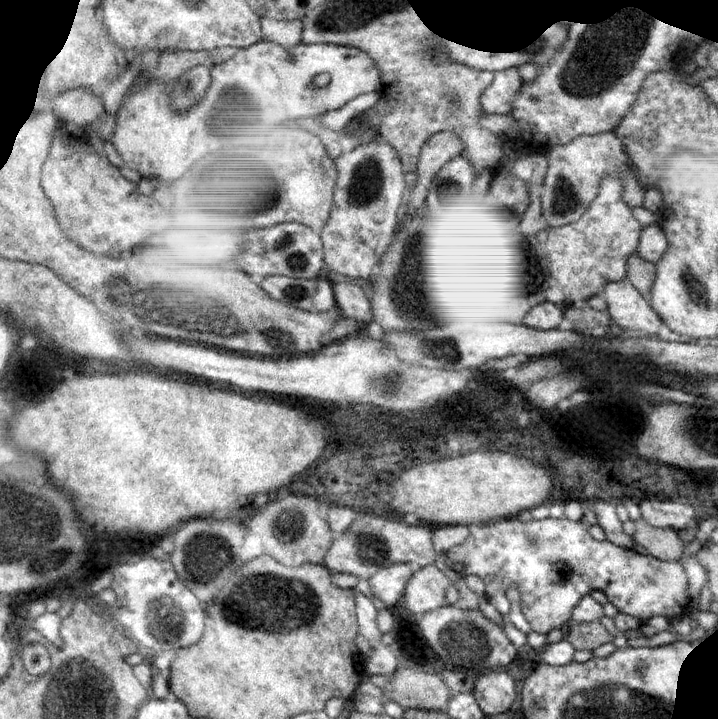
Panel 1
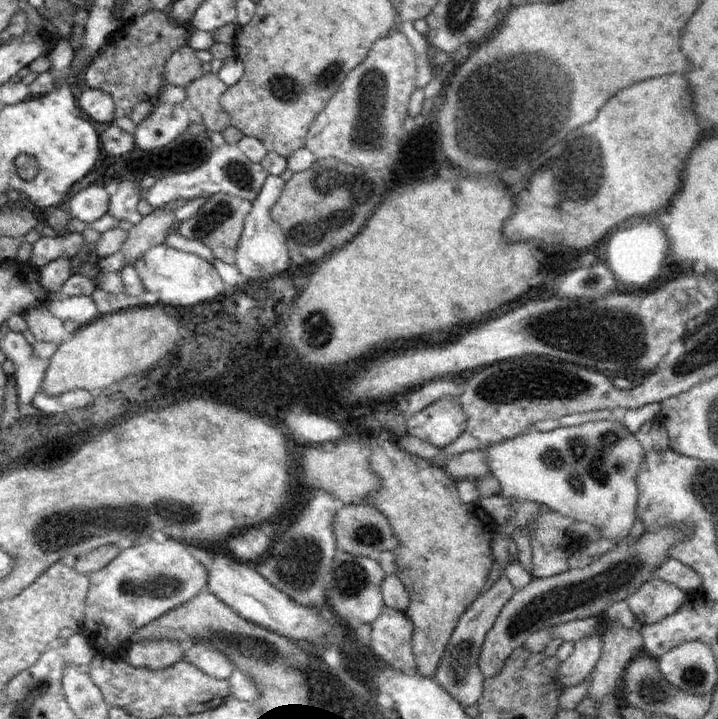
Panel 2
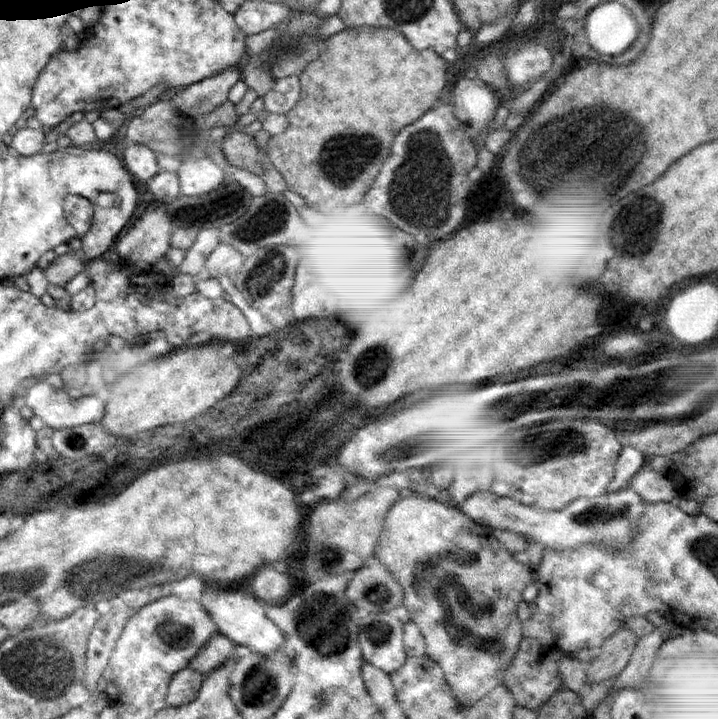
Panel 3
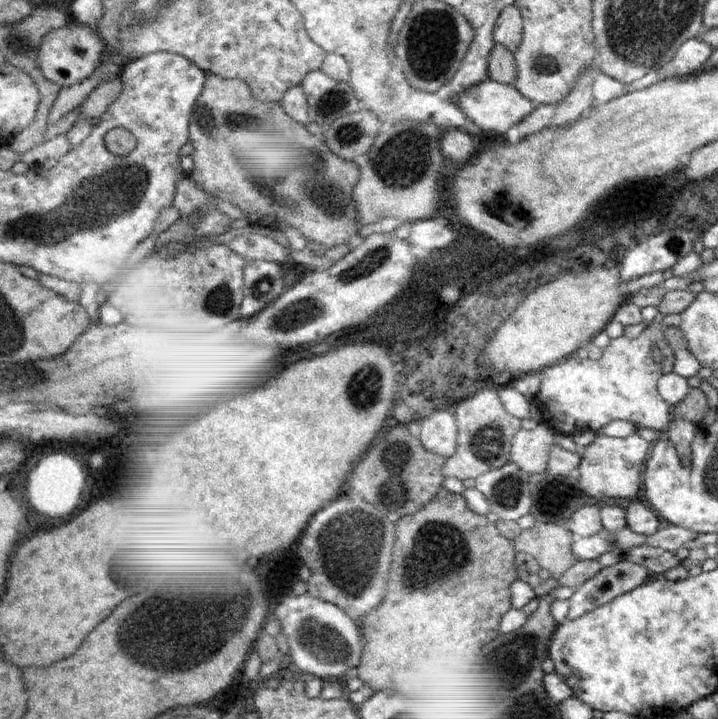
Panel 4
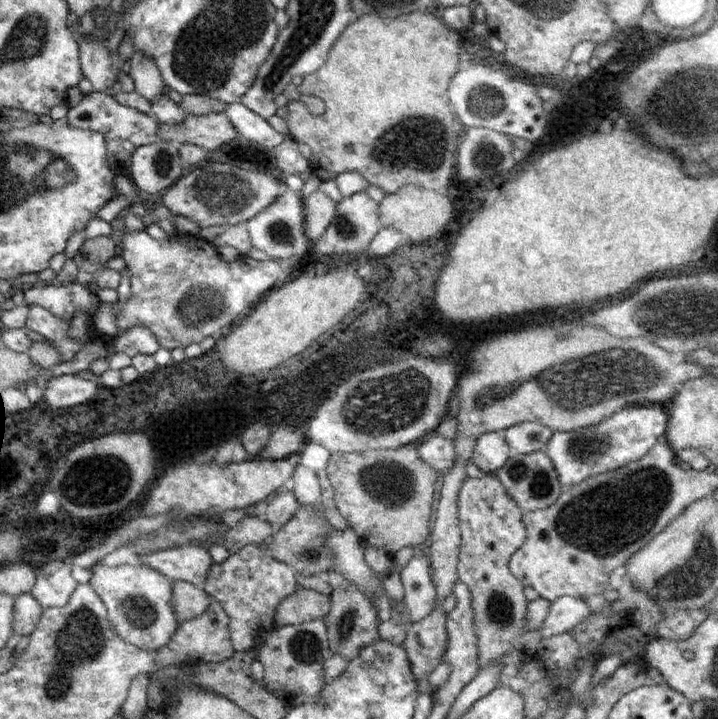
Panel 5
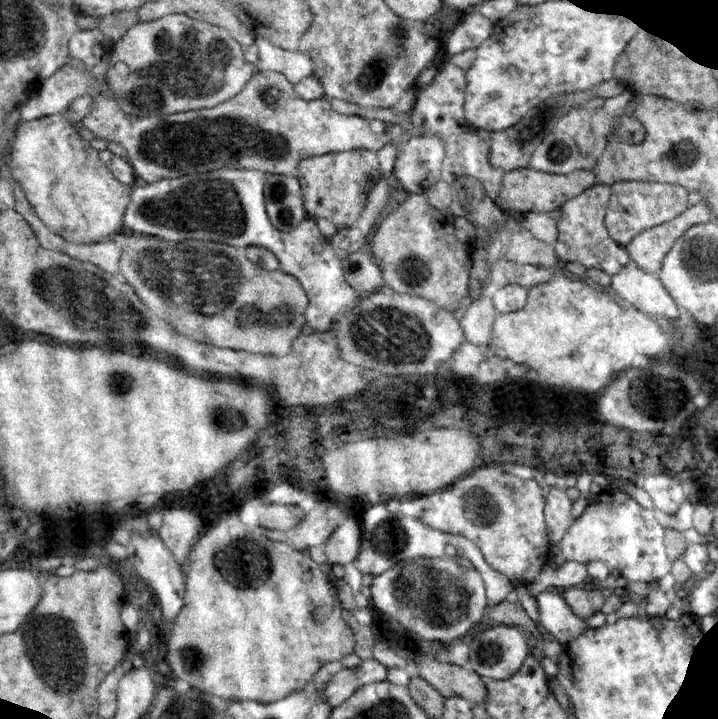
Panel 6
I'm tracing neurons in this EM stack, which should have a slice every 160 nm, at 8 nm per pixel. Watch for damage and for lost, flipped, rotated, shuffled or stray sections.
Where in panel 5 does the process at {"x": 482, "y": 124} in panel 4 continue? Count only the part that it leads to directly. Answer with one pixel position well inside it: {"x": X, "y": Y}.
{"x": 187, "y": 563}

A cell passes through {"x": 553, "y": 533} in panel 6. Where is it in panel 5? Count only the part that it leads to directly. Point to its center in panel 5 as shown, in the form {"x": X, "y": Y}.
{"x": 137, "y": 340}

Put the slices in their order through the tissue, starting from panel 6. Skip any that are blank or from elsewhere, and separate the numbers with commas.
6, 5, 1, 4, 3, 2

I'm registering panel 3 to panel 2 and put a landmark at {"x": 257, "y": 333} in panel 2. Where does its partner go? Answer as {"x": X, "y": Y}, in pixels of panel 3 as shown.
{"x": 295, "y": 390}

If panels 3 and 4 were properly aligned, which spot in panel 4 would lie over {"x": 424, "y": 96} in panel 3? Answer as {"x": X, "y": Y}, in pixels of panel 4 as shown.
{"x": 372, "y": 636}

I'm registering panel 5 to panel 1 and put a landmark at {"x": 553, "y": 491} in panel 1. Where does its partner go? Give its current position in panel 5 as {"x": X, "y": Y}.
{"x": 192, "y": 371}

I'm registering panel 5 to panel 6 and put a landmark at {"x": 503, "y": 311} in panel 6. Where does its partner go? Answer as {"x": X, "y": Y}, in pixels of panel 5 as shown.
{"x": 288, "y": 480}

